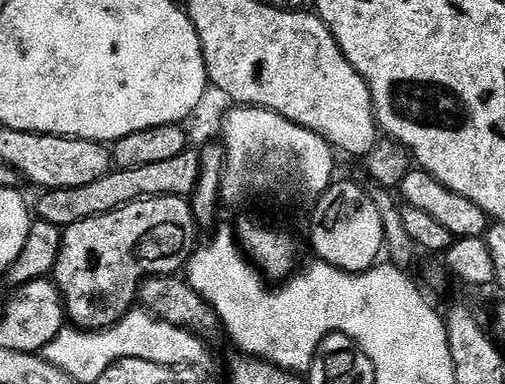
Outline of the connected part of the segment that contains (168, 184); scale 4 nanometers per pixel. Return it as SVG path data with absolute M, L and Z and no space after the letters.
M186 149L174 157L172 161L163 161L160 165L139 165L139 169L111 169L99 181L92 185L79 185L79 189L42 190L35 203L37 219L51 221L51 225L62 229L75 225L79 221L87 221L91 217L99 217L119 209L123 205L131 205L140 199L150 199L160 195L174 195L180 199L189 199L197 187L201 172L201 157L196 150Z

